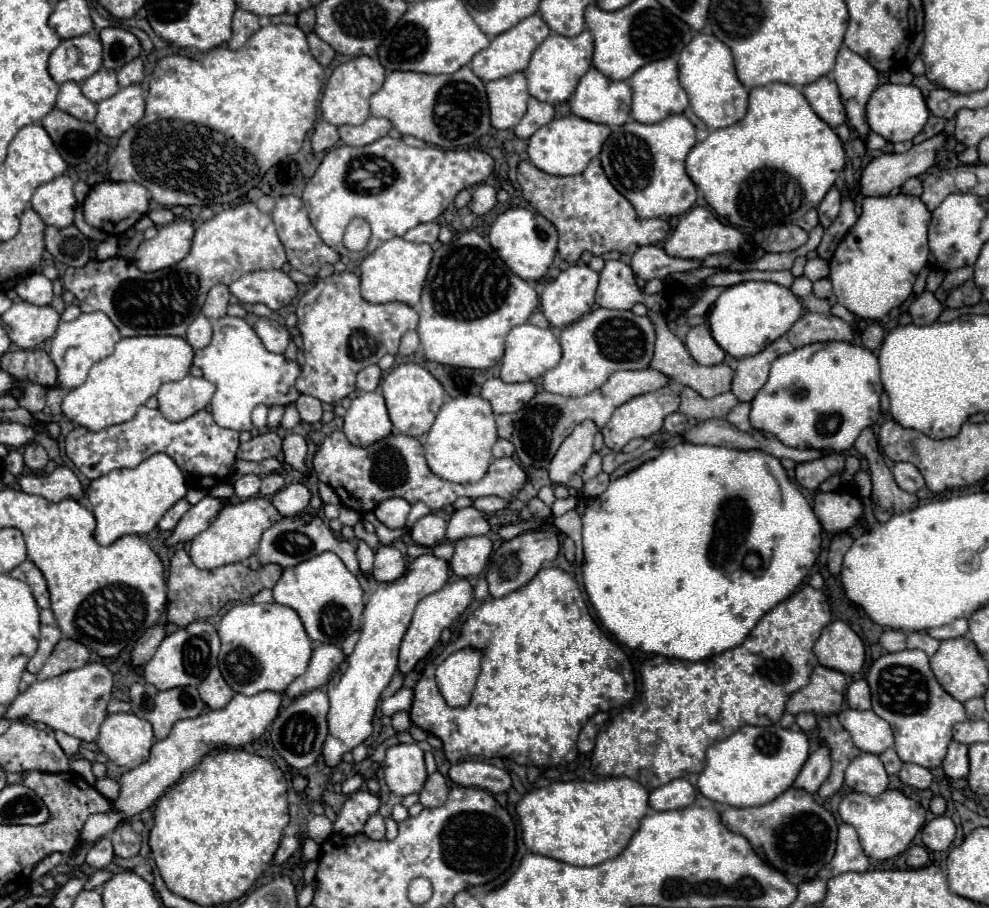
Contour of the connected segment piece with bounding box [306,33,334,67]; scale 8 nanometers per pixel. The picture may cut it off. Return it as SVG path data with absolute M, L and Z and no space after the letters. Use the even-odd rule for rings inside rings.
M308 33L306 39L308 39L310 53L314 55L314 59L316 59L322 67L326 67L326 65L334 59L334 49L332 49L328 43L320 41L320 37L316 37L316 33Z

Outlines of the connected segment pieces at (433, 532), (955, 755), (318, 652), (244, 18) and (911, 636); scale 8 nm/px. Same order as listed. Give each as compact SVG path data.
M430 513L422 519L418 519L410 533L414 543L418 543L422 547L434 547L434 545L442 543L444 535L446 535L446 521L442 517L438 517L436 513Z
M952 741L942 767L950 779L968 777L968 747L958 741Z
M320 643L312 651L312 659L308 663L306 673L300 675L296 681L292 681L292 685L288 685L286 695L298 697L300 693L322 687L324 683L328 683L328 679L340 667L342 661L344 661L344 653L342 653L340 647L336 647L332 643Z
M236 9L234 19L232 19L232 39L228 41L228 49L240 49L250 35L254 35L260 29L260 19L258 15Z
M912 631L912 633L908 633L908 649L920 649L928 657L932 657L936 653L938 645L940 645L940 641L928 637L926 631Z

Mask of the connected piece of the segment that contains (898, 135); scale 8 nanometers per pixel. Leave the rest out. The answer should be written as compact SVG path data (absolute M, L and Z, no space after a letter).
M886 83L886 85L880 85L872 93L872 97L866 105L866 117L868 117L868 125L872 131L882 135L886 141L898 143L898 141L912 141L924 129L924 125L930 117L930 111L928 111L926 99L918 87Z

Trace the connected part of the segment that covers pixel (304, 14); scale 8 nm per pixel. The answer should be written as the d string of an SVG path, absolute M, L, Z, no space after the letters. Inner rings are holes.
M313 8L302 11L297 18L297 24L304 32L311 32L315 25L315 11Z

